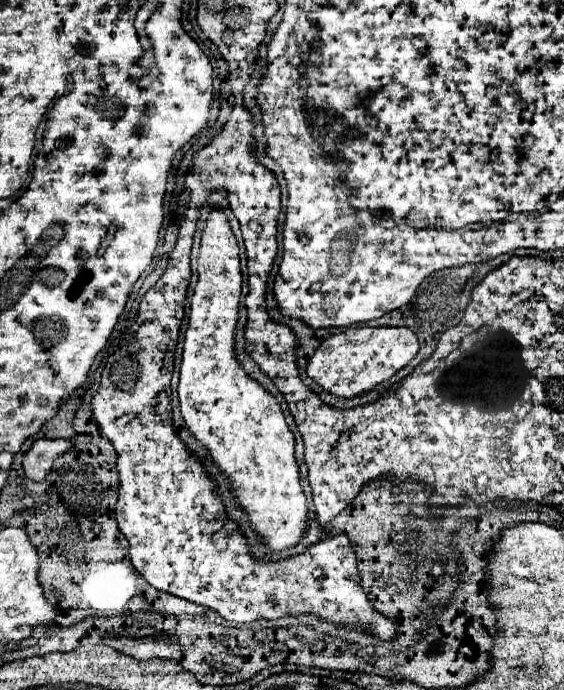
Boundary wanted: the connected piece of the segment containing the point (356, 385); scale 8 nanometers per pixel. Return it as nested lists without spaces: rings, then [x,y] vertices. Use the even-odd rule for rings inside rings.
[[[347,328],[321,342],[307,362],[307,376],[337,398],[353,398],[371,392],[381,382],[395,376],[417,352],[419,342],[409,328]]]

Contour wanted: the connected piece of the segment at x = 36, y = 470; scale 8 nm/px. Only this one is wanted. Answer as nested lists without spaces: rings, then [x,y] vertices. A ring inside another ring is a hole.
[[[37,440],[33,442],[31,450],[25,454],[23,458],[23,470],[25,476],[35,480],[35,482],[43,482],[51,470],[53,470],[53,462],[71,452],[75,446],[71,440]]]

